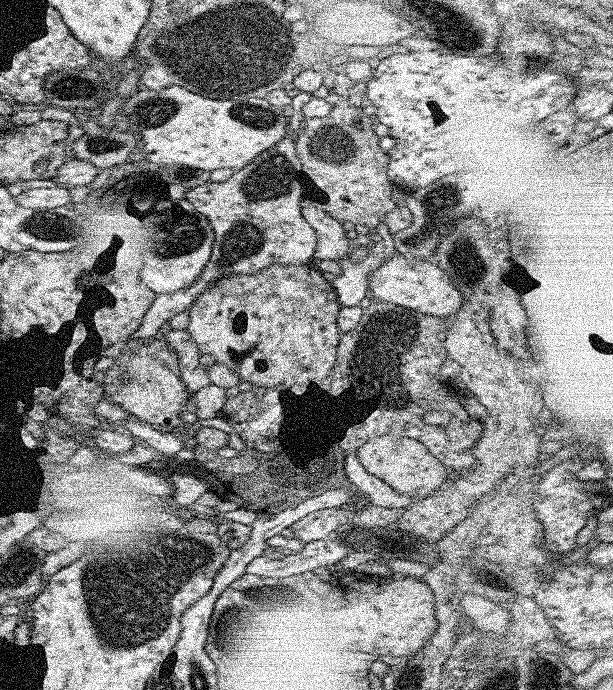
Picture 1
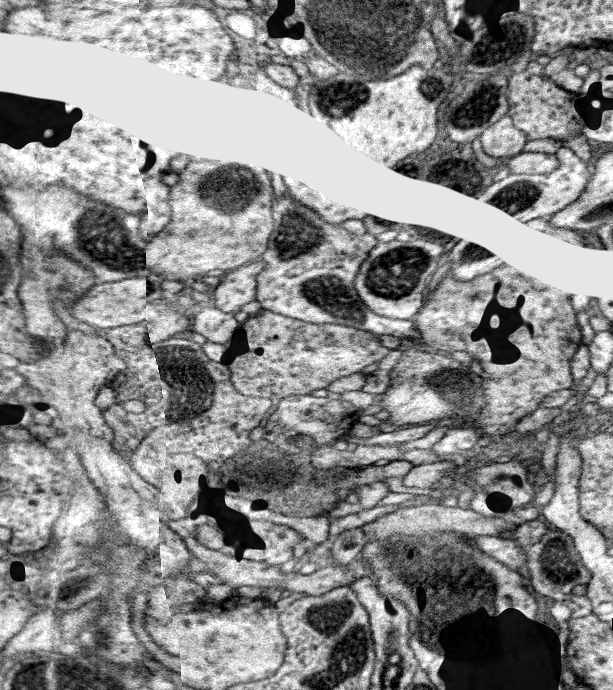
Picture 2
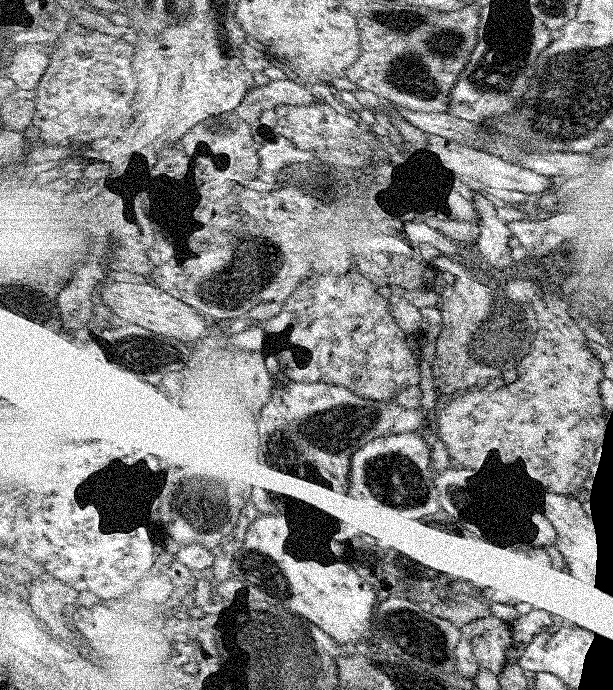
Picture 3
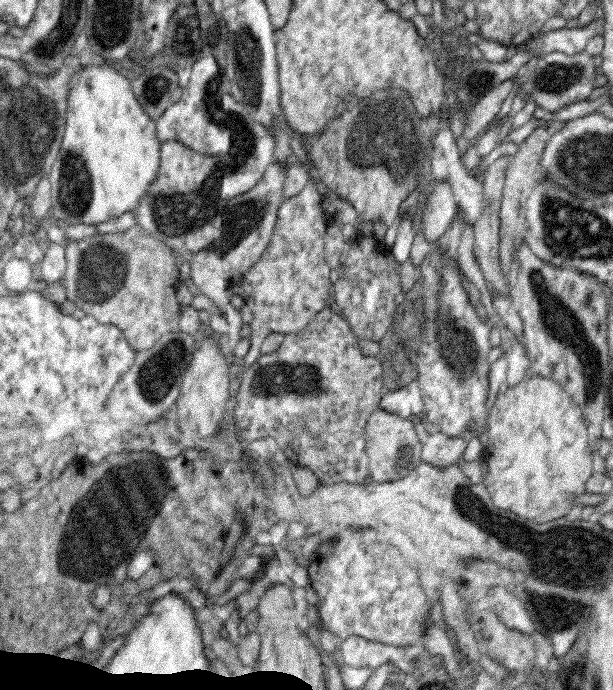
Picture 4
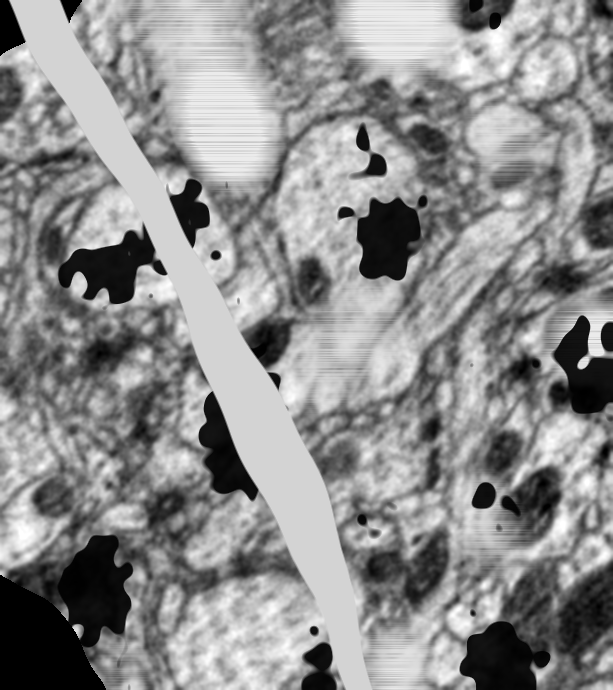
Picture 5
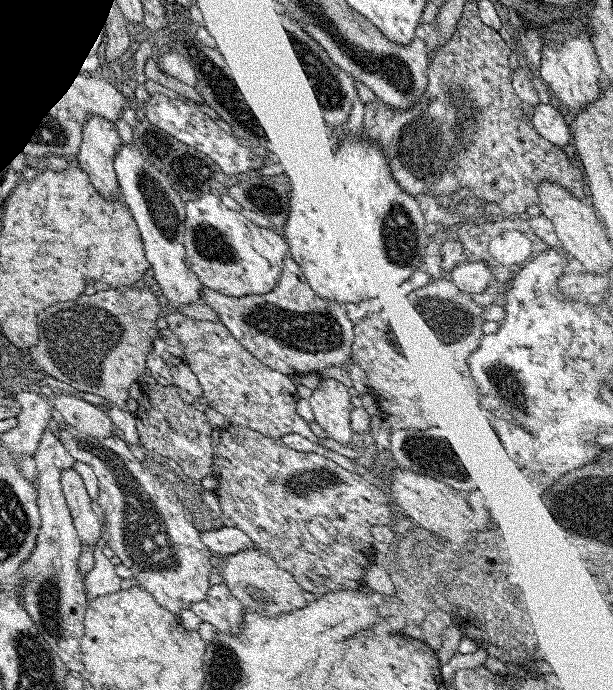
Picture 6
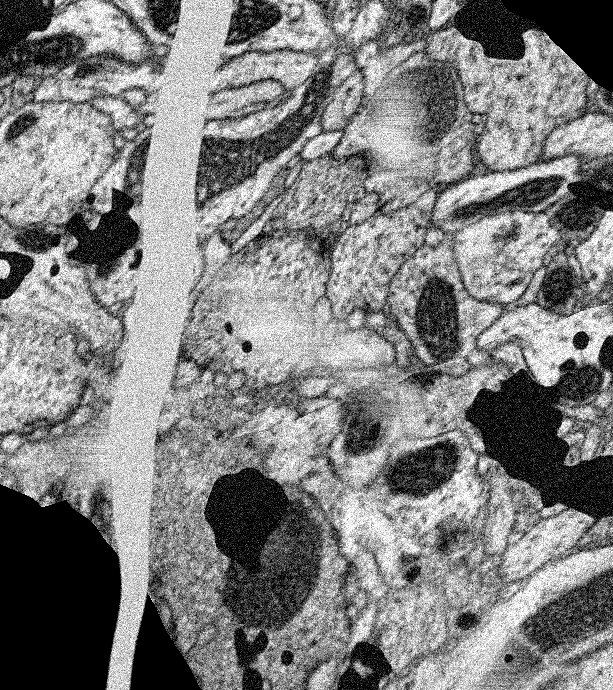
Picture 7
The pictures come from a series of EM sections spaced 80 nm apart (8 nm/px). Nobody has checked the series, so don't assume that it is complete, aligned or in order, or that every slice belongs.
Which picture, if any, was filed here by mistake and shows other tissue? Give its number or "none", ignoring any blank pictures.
5

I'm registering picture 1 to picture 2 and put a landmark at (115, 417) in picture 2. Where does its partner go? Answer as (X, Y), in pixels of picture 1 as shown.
(462, 429)

